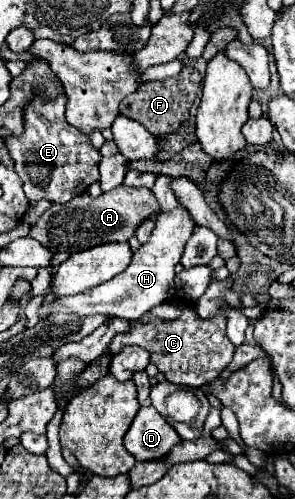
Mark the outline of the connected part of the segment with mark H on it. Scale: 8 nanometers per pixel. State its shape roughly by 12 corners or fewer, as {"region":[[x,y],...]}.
{"region":[[179,205],[131,265],[51,313],[139,319],[175,295],[175,267],[195,229]]}

